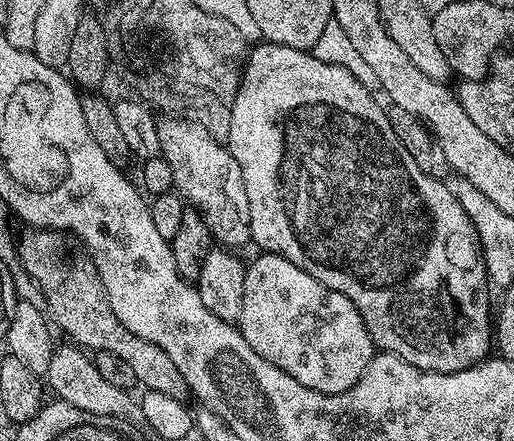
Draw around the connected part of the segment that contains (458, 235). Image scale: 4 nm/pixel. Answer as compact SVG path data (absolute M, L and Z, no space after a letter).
M267 43L257 44L253 49L256 50L247 54L240 90L236 93L228 115L228 141L240 168L239 180L242 179L240 181L250 203L251 244L257 245L257 250L290 259L290 263L294 263L294 267L302 267L306 275L314 275L314 279L326 287L346 295L346 299L358 307L366 323L366 331L371 335L372 344L377 350L398 355L406 359L406 363L431 373L453 373L480 364L489 356L488 348L493 348L494 345L494 313L493 310L488 310L490 282L475 225L452 190L441 178L426 175L426 171L418 168L410 151L406 151L398 135L394 135L387 108L383 104L380 106L372 98L373 90L363 86L346 68L324 63L307 49Z

